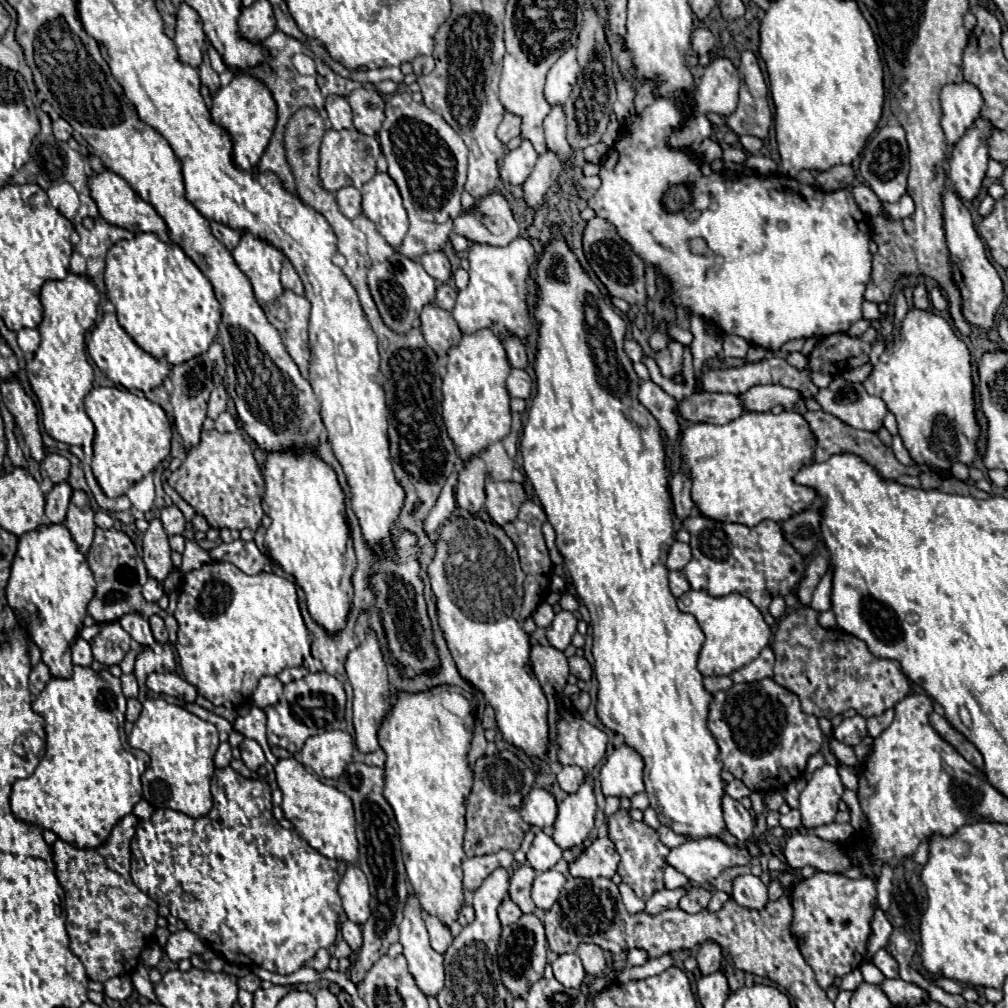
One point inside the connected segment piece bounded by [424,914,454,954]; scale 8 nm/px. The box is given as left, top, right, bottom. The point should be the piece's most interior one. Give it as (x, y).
(440, 935)

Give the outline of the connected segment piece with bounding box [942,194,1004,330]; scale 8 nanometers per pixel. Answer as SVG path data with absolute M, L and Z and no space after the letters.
M944 194L944 230L946 230L946 242L950 250L952 260L952 278L962 294L962 314L964 318L978 328L990 330L994 326L994 316L998 314L1002 302L1004 302L1004 286L996 272L996 268L986 258L986 248L978 232L974 230L970 212L966 210L964 202L956 194Z

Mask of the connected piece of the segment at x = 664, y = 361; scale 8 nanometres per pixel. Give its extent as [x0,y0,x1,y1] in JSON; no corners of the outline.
[654,340,684,378]

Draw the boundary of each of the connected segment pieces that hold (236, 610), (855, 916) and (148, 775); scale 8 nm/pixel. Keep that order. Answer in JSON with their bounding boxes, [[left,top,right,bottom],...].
[[174,562,312,708],[790,872,876,990],[128,698,218,818]]

